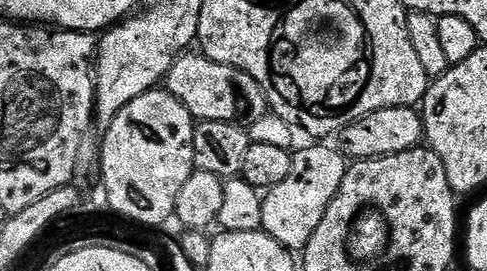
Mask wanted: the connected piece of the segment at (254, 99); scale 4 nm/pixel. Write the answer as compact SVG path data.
M187 52L177 58L166 73L164 86L198 122L224 120L248 128L268 112L266 93L252 76L231 66L216 64L201 52Z

